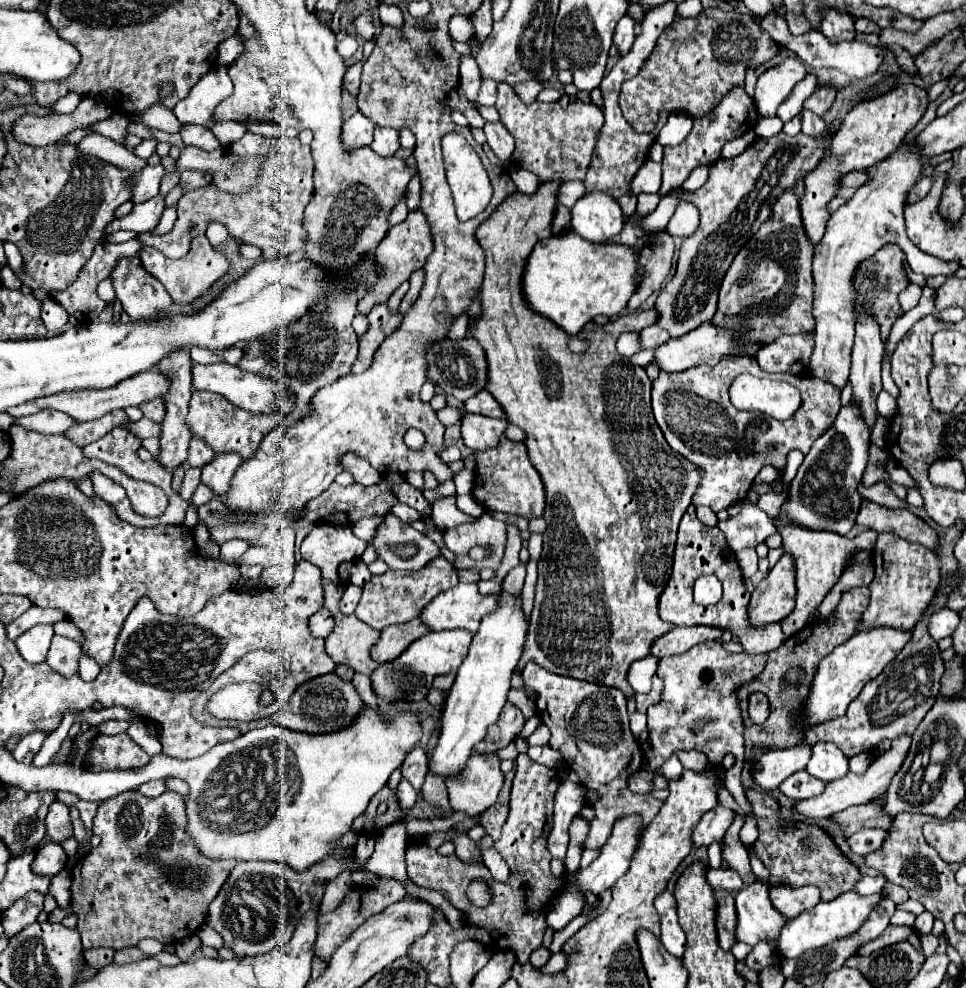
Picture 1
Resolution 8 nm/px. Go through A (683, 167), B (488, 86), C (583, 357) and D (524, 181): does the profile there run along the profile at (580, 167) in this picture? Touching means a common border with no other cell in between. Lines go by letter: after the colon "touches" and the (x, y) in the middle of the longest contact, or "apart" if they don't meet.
A: apart
B: touches (497, 96)
C: touches (551, 179)
D: touches (527, 170)

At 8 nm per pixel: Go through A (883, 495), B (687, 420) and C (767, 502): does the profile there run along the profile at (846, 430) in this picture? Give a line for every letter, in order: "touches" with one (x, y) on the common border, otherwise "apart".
A: touches (858, 492)
B: touches (824, 431)
C: touches (781, 506)

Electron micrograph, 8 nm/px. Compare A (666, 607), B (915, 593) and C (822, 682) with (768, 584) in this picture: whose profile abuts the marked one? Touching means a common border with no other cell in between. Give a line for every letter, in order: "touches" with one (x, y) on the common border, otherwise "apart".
A: touches (750, 619)
B: apart
C: apart

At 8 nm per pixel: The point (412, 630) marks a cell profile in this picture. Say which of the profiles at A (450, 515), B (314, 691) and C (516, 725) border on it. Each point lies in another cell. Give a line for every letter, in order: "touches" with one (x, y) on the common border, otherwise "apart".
A: apart
B: apart
C: apart

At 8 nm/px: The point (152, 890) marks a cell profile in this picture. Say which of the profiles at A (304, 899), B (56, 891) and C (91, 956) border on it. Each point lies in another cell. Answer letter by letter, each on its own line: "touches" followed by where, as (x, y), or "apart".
A: touches (218, 891)
B: touches (70, 892)
C: touches (100, 947)

